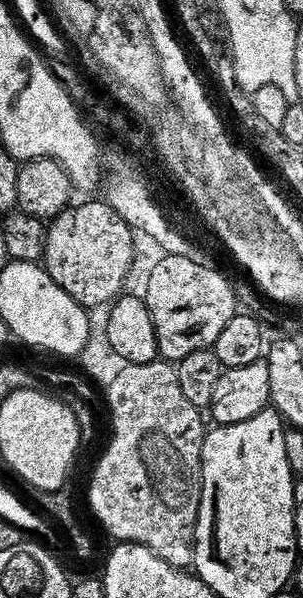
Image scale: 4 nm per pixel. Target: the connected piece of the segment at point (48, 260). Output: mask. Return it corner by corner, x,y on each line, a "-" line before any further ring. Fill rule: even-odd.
100,198
90,203
77,203
65,208
45,229
45,254
43,266
64,291
86,309
94,309
122,294
129,266
133,263
133,238
135,232
111,205

